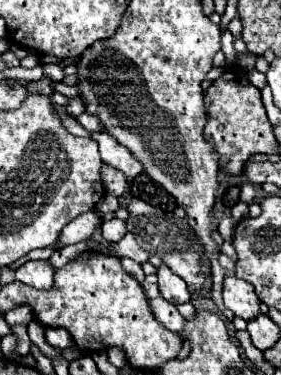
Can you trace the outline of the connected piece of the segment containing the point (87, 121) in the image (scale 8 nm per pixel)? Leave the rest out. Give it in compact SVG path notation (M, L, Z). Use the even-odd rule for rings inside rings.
M87 112L79 114L75 120L77 120L85 130L89 130L89 132L93 132L93 130L101 132L101 122L97 122L97 118L95 118L95 116L89 116Z

